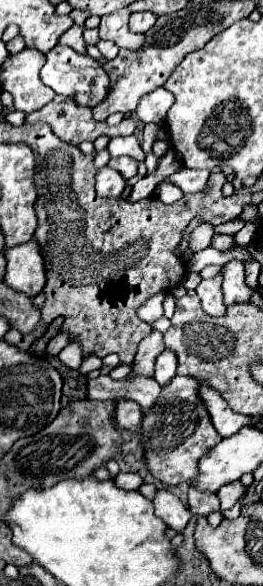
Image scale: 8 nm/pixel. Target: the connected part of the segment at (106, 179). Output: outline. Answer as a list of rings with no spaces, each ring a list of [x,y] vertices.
[[[109,167],[99,169],[95,179],[97,179],[95,187],[97,187],[99,197],[121,197],[121,193],[127,185],[125,179],[115,169],[109,169]]]

